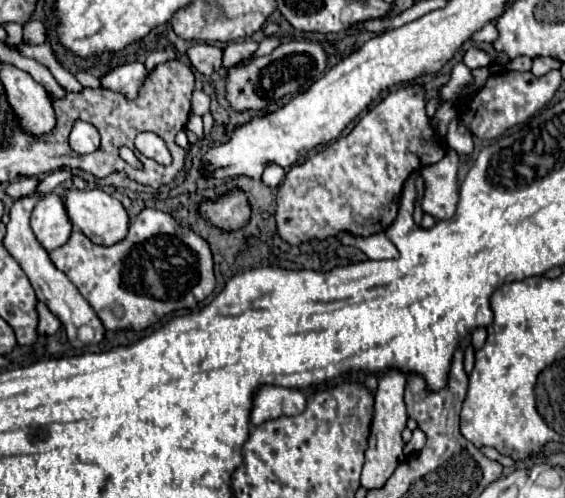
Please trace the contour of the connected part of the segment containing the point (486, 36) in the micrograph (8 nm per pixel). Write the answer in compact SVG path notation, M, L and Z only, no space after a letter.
M490 22L490 24L486 24L480 32L476 32L474 36L472 36L472 40L474 42L494 42L498 38L498 30L496 30L496 26Z

